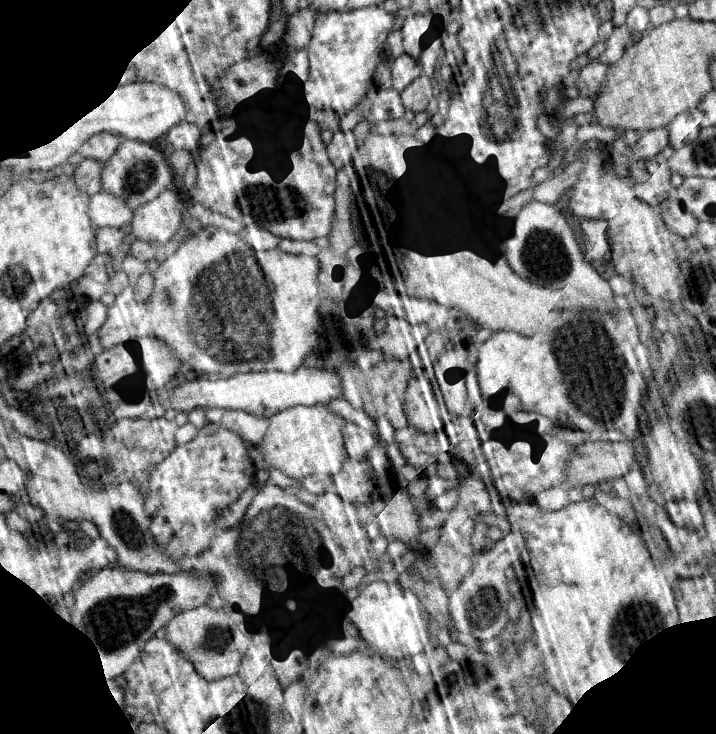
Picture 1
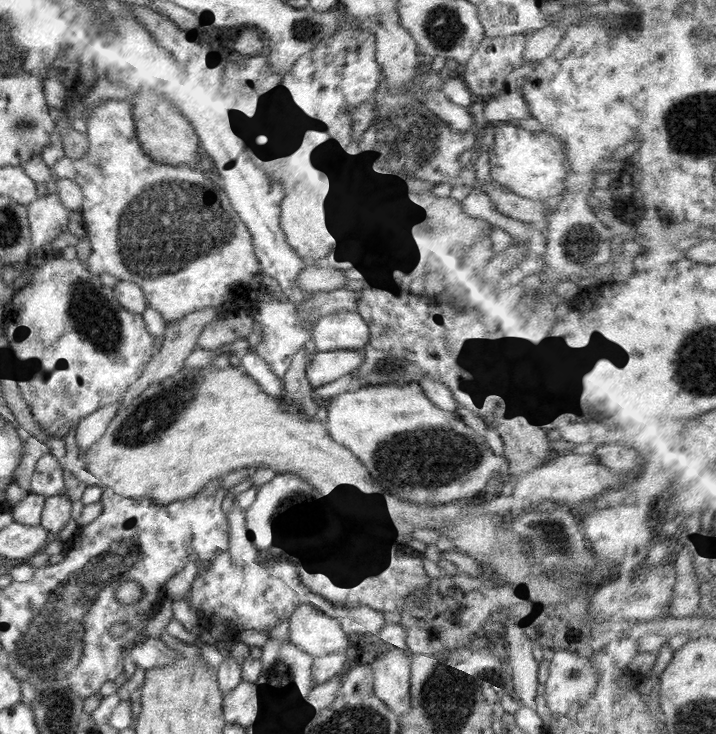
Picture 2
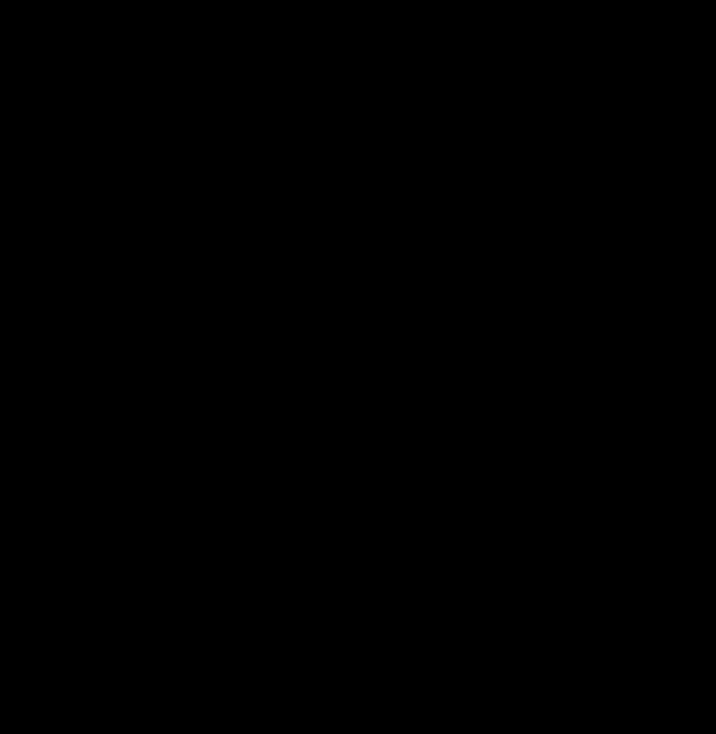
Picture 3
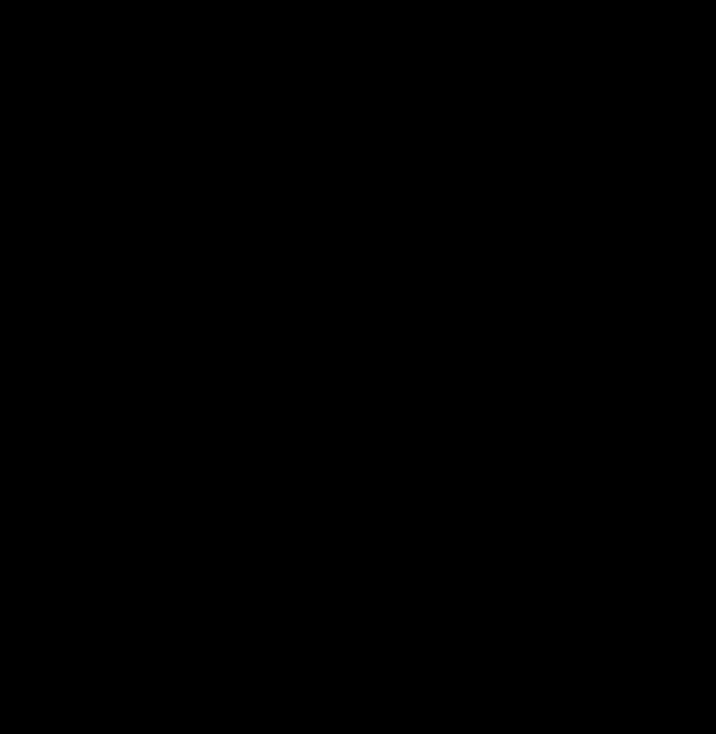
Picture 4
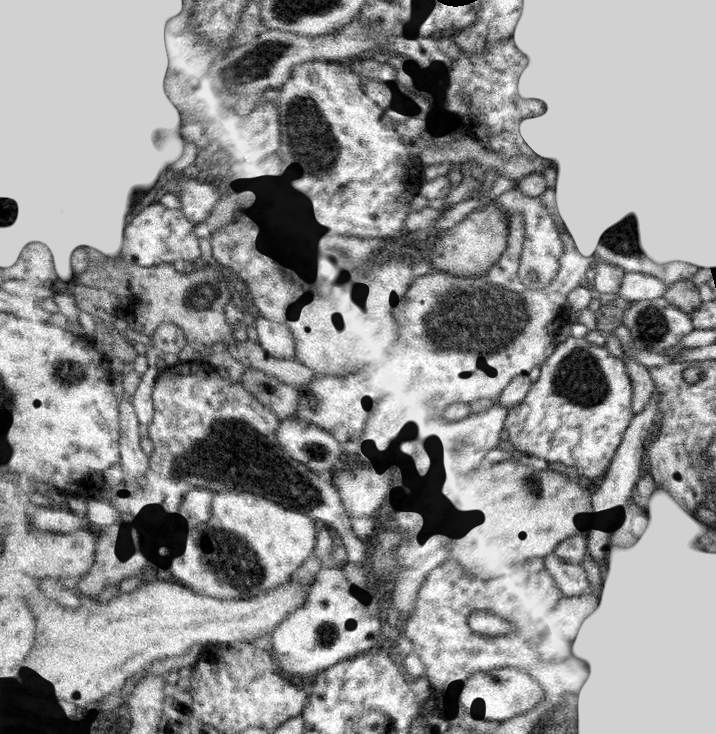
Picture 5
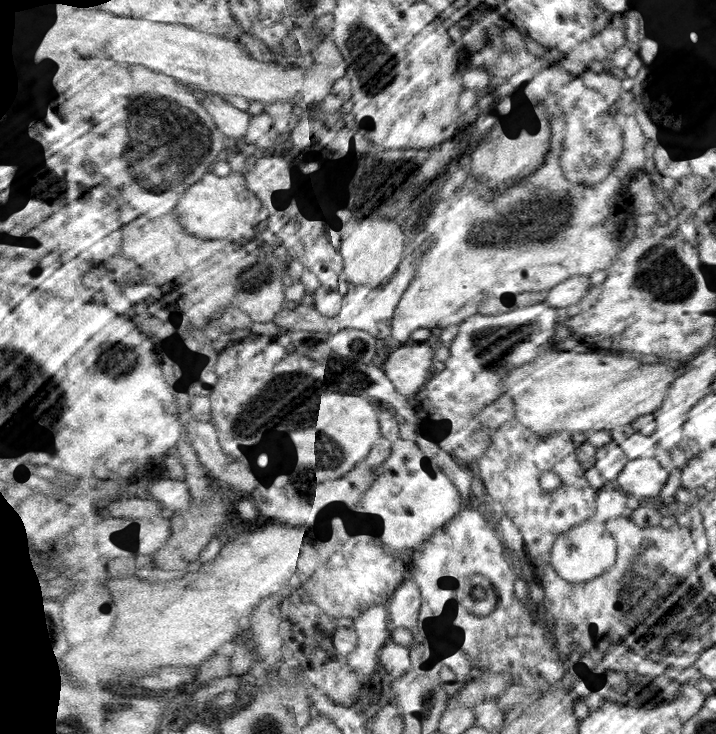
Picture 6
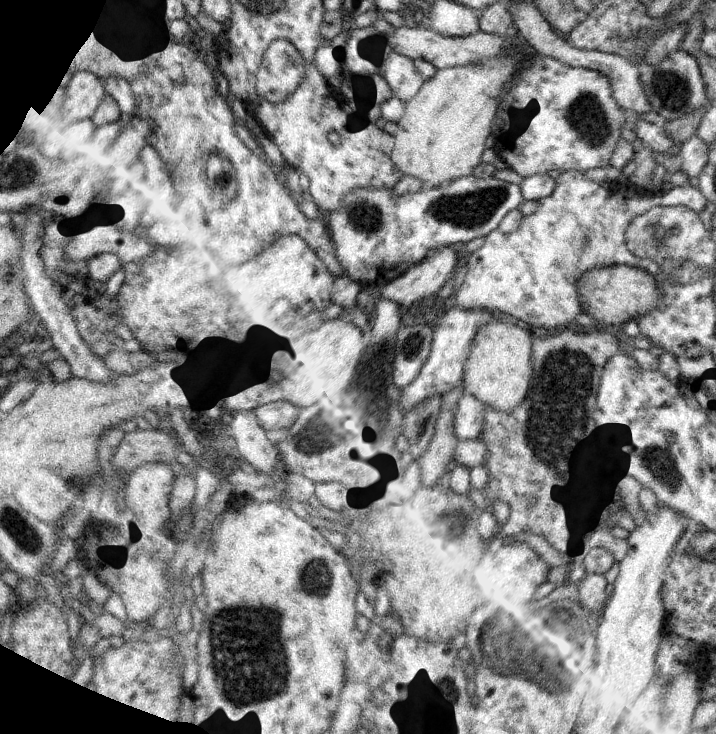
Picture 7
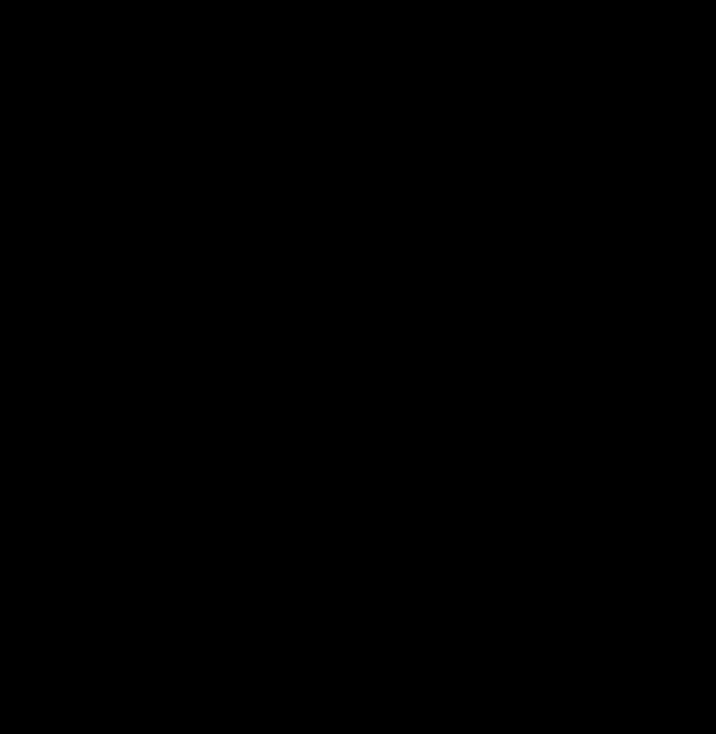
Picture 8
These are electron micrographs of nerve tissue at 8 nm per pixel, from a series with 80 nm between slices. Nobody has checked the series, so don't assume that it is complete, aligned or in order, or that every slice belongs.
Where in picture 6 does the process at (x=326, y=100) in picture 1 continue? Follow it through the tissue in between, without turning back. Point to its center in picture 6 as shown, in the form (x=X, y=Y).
(x=707, y=423)

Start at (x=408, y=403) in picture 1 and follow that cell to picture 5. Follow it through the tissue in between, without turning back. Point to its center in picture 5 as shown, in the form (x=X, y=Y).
(x=304, y=442)

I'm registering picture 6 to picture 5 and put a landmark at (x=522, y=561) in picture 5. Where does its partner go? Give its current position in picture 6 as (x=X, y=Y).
(x=596, y=432)

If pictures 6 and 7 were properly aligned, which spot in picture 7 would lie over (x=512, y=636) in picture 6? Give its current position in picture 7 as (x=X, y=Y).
(x=198, y=113)

